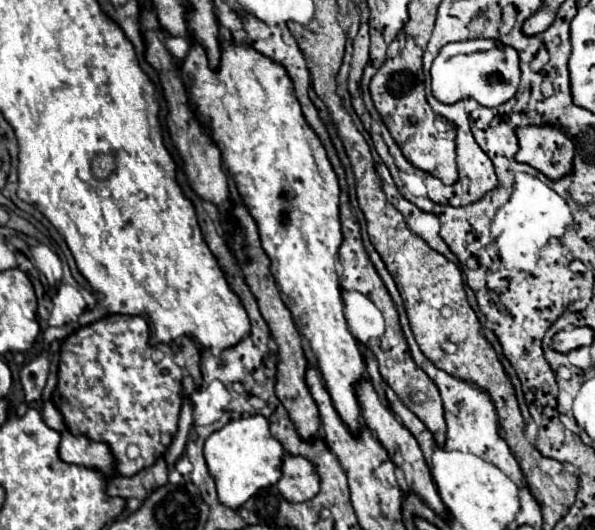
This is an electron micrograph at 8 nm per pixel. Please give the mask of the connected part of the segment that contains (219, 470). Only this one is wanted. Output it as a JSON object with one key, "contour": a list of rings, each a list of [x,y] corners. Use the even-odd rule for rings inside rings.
{"contour":[[[261,414],[231,420],[205,440],[205,460],[215,480],[219,502],[233,510],[241,508],[255,492],[273,486],[281,478],[281,458],[283,446],[271,436],[269,422]]]}

